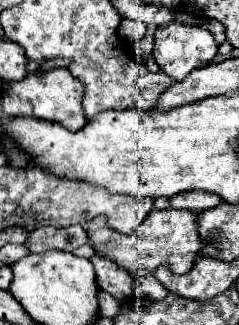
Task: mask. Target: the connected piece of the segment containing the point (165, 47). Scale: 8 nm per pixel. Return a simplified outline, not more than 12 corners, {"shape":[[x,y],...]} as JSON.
{"shape":[[205,27],[155,29],[153,59],[175,81],[205,67],[217,41]]}

